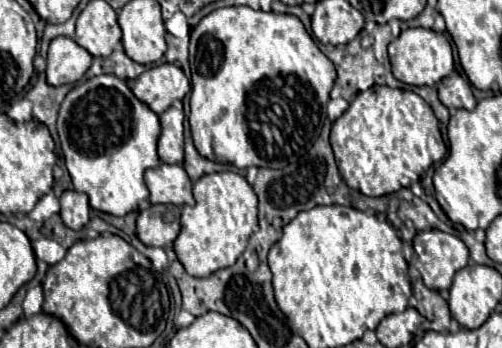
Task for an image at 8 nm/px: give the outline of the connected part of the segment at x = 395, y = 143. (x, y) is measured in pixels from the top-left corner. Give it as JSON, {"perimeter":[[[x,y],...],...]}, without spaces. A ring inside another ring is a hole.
{"perimeter":[[[374,85],[368,91],[356,95],[350,107],[338,117],[332,125],[330,143],[336,155],[338,169],[348,183],[350,189],[356,189],[368,197],[382,197],[390,195],[402,187],[410,187],[412,183],[420,181],[420,177],[434,165],[446,157],[446,145],[440,135],[438,119],[430,105],[408,89],[390,89],[382,85]]]}

